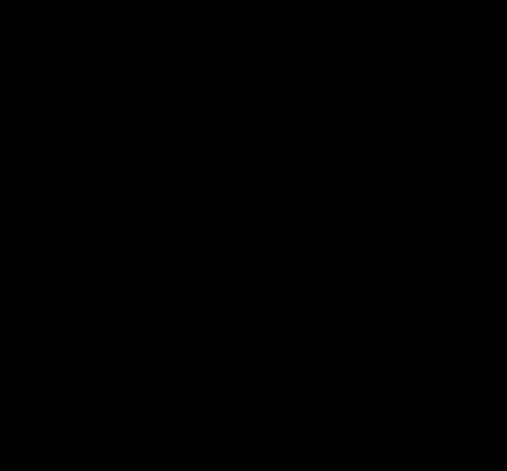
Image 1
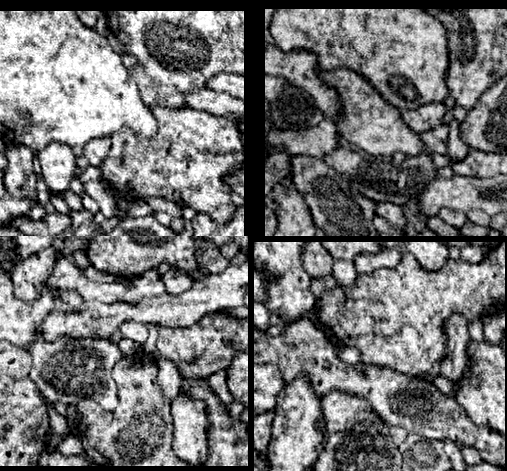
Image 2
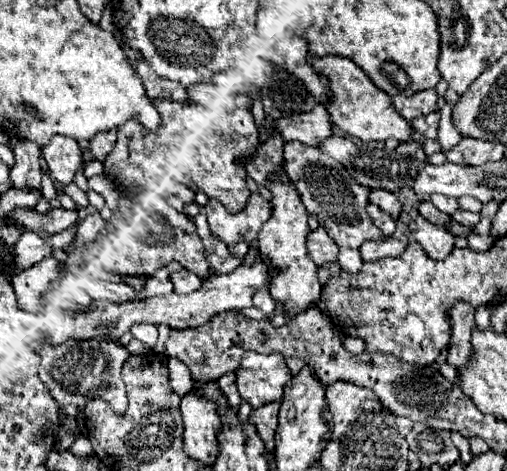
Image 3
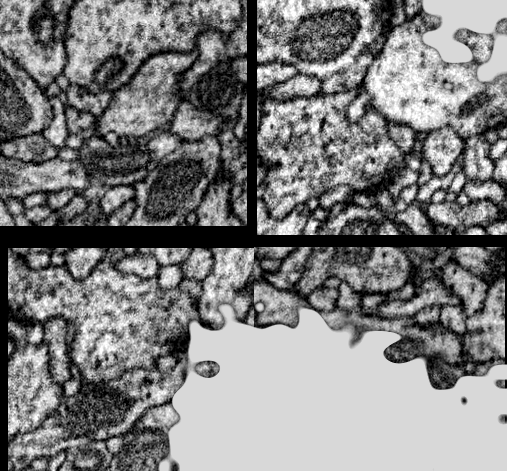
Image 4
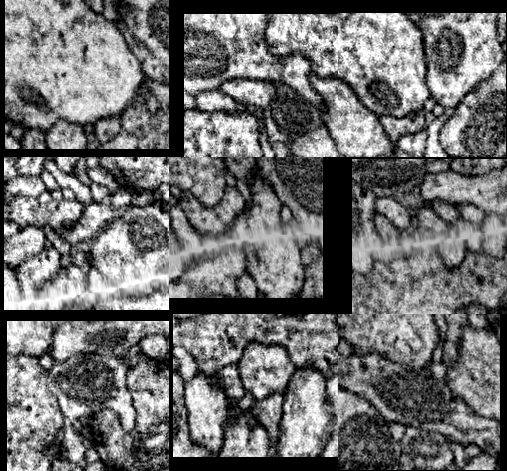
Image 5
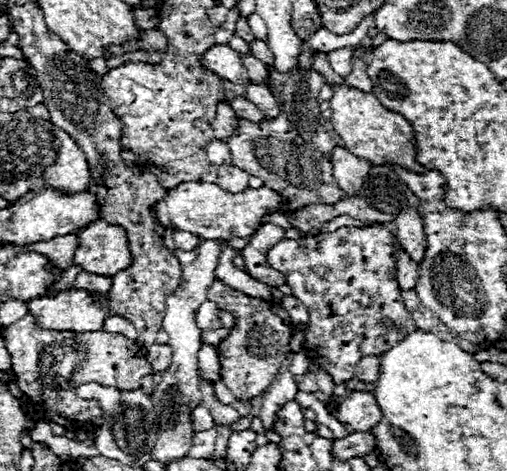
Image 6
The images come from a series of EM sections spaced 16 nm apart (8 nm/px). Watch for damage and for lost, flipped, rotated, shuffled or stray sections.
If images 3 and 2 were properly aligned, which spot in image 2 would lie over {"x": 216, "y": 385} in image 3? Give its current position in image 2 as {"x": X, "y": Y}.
{"x": 206, "y": 384}

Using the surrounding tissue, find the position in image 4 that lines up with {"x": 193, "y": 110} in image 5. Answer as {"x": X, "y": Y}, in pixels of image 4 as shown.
{"x": 325, "y": 95}

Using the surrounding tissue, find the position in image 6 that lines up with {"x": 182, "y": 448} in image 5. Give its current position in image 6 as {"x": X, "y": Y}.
{"x": 34, "y": 339}

